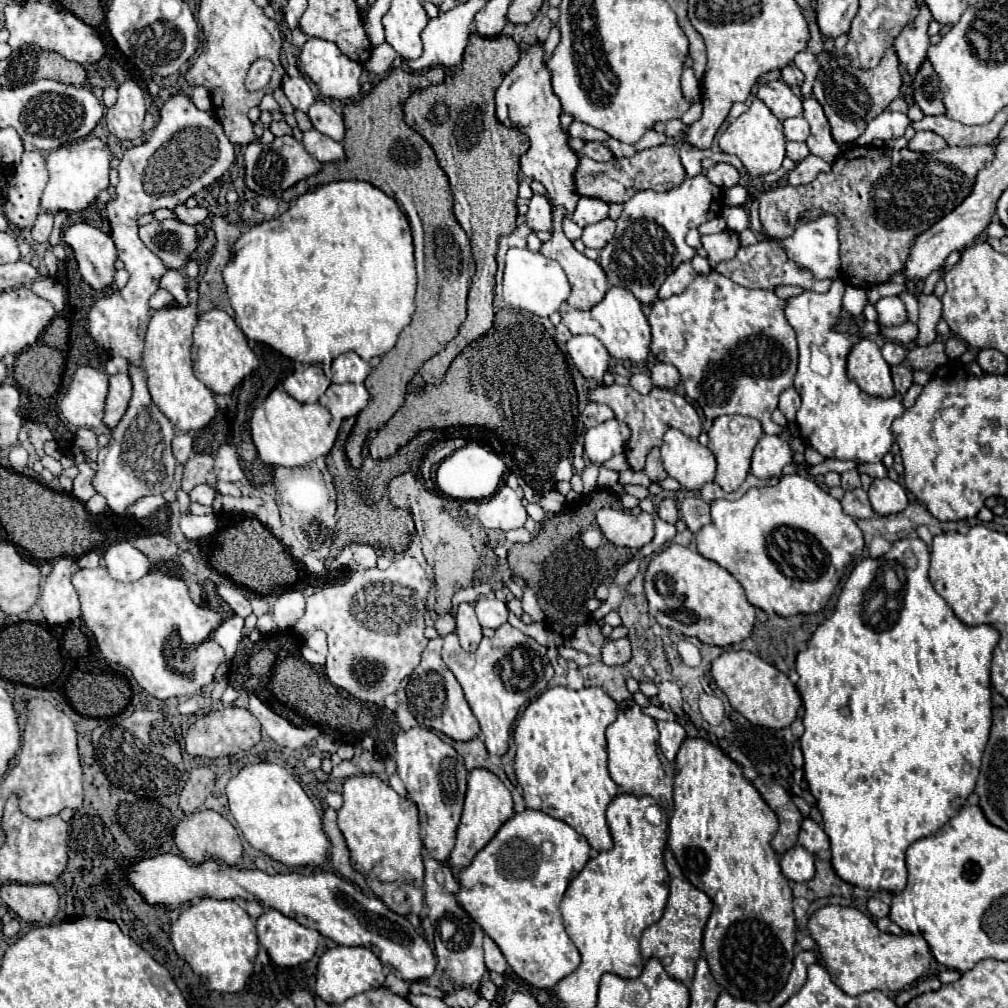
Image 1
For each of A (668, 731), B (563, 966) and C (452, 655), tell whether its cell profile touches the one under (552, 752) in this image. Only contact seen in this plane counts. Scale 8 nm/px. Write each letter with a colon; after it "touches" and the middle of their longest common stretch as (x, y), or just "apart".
A: apart
B: touches (565, 822)
C: touches (539, 694)

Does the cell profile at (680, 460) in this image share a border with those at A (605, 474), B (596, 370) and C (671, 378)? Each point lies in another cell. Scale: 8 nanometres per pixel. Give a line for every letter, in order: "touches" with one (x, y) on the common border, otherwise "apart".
A: apart
B: apart
C: apart

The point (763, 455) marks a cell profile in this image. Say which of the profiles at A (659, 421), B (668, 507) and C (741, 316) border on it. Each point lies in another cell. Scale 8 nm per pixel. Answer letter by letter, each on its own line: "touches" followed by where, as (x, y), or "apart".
A: apart
B: apart
C: touches (772, 434)

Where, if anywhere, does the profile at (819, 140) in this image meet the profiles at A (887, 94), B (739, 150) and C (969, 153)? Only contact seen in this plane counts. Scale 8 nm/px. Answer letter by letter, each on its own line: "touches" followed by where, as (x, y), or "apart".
A: touches (827, 120)
B: apart
C: touches (837, 157)

